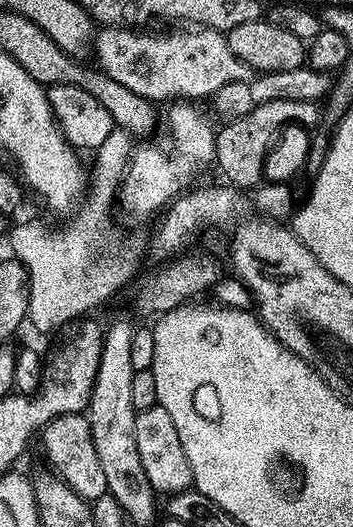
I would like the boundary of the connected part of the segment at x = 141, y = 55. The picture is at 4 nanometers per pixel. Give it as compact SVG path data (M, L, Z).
M101 28L94 38L97 66L116 83L154 103L175 99L201 101L209 95L217 96L233 83L250 82L250 66L234 56L223 32L183 31L186 32L150 35L148 31L131 28Z

